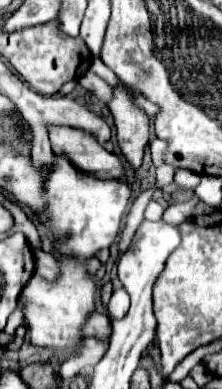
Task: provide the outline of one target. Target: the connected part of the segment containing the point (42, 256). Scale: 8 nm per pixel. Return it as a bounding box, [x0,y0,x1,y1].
[31,246,57,280]

